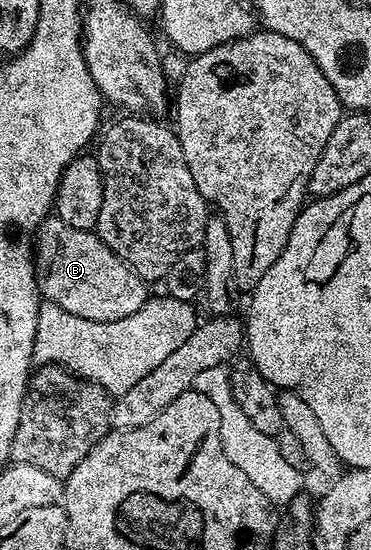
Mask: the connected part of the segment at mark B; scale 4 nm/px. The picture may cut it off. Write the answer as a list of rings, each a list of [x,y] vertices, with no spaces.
[[[50,215],[37,226],[35,236],[37,288],[45,301],[63,307],[71,315],[79,315],[79,319],[115,323],[127,319],[127,315],[135,315],[149,300],[147,282],[119,255],[113,254],[96,232],[76,229]]]

